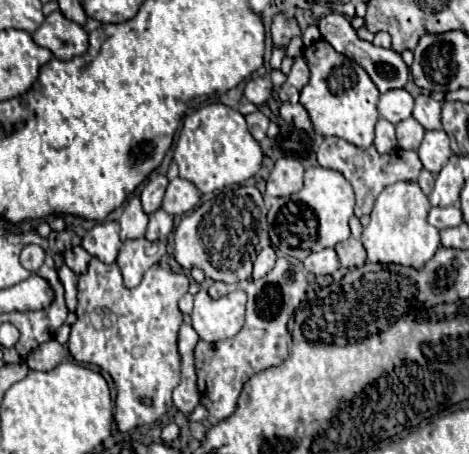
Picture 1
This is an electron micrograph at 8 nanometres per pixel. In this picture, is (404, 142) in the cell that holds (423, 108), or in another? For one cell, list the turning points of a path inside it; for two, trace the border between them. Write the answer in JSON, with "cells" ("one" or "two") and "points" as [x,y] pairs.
{"cells":"two","points":[[412,115],[424,127],[425,131]]}

